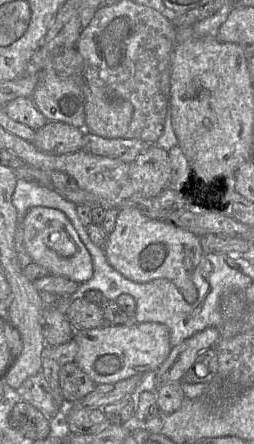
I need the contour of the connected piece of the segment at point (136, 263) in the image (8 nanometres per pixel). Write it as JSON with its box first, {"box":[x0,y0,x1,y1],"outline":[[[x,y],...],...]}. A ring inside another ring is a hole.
{"box":[104,208,205,303],"outline":[[[122,208],[104,252],[110,265],[126,278],[134,282],[166,278],[176,285],[188,303],[197,300],[198,292],[192,275],[205,253],[200,237],[192,232],[165,220],[149,218],[137,208]]]}

